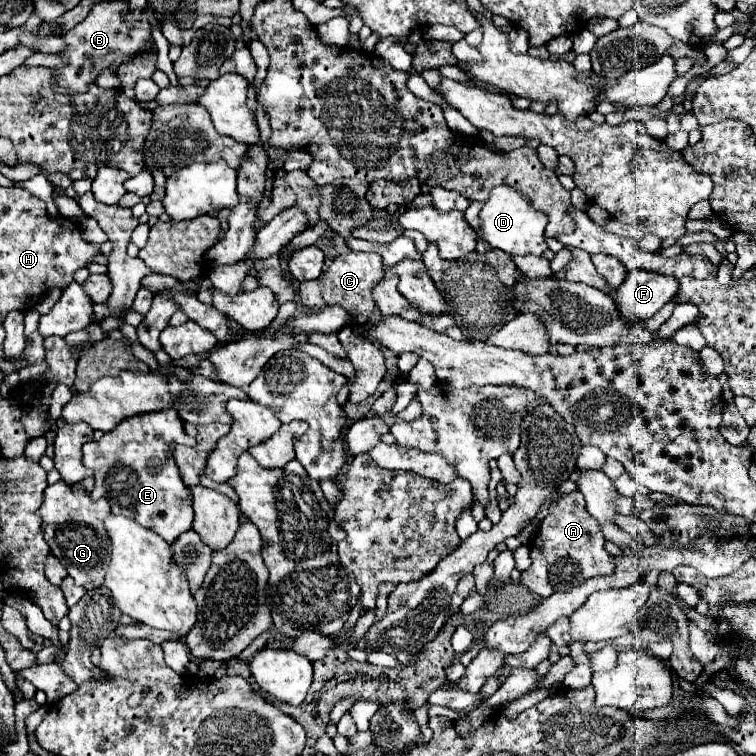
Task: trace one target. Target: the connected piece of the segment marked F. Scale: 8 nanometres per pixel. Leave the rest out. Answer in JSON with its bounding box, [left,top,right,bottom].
[613,269,677,325]

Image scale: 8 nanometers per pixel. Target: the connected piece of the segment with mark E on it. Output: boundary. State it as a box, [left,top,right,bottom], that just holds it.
[83,409,195,543]

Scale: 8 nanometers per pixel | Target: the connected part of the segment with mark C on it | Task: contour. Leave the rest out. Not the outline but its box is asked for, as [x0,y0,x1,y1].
[299,251,383,323]

